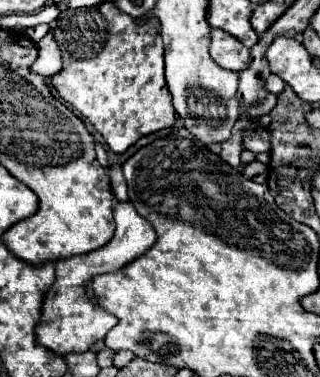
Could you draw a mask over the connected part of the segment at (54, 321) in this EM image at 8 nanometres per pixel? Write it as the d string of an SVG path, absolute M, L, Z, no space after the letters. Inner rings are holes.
M130 201L114 205L114 221L116 221L116 231L110 243L86 255L58 259L56 263L56 281L46 293L46 299L42 305L42 319L40 319L40 325L36 327L36 339L58 355L84 353L96 341L102 341L112 327L118 325L118 317L114 317L112 313L108 313L106 309L98 305L98 299L94 297L94 291L90 289L90 281L96 275L114 273L122 269L124 265L132 263L134 259L146 255L146 251L156 241L154 227L136 213Z

